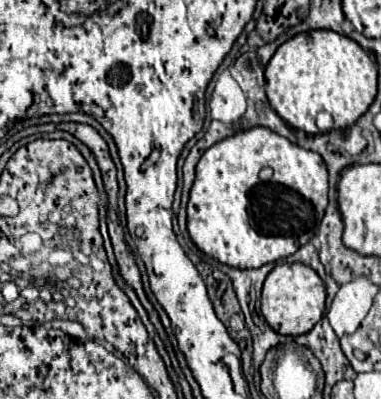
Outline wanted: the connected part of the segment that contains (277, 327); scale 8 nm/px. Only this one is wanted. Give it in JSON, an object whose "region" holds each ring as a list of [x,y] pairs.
{"region":[[[281,263],[267,275],[261,295],[261,313],[273,331],[281,335],[301,335],[315,327],[325,313],[325,285],[321,277],[303,263]]]}

